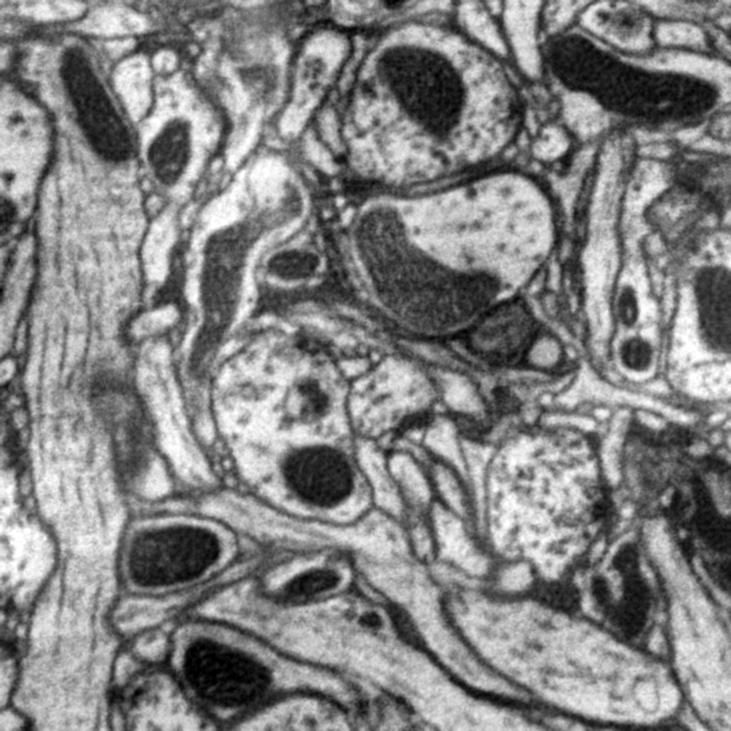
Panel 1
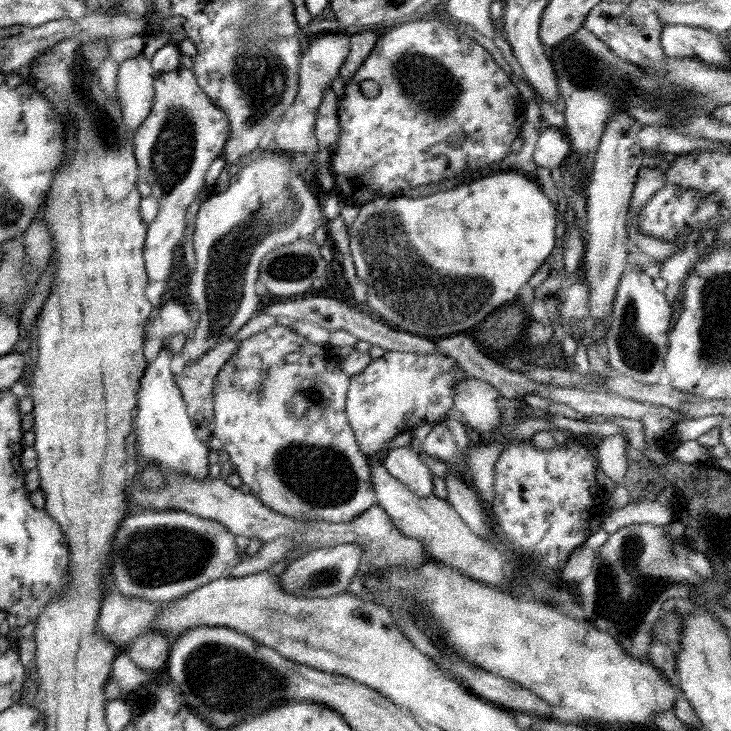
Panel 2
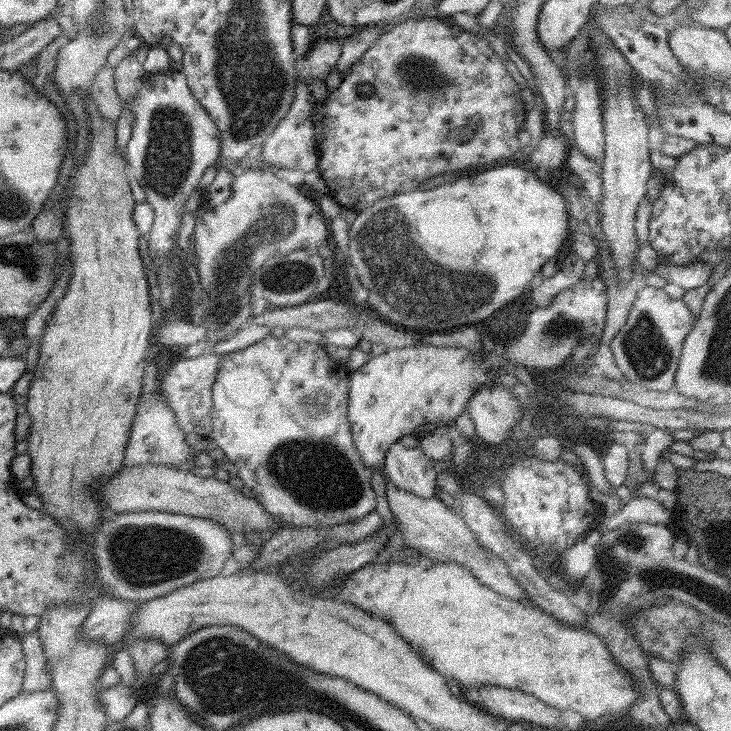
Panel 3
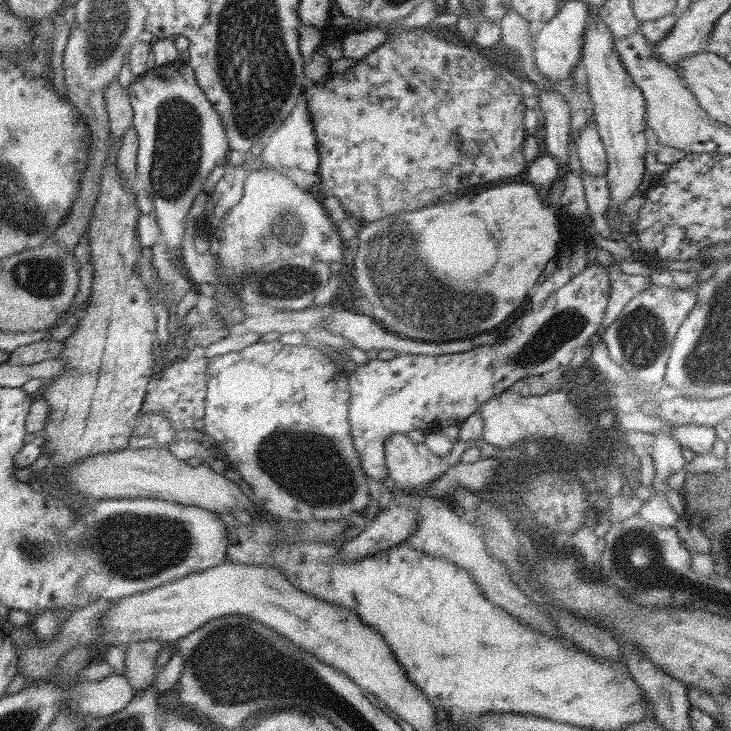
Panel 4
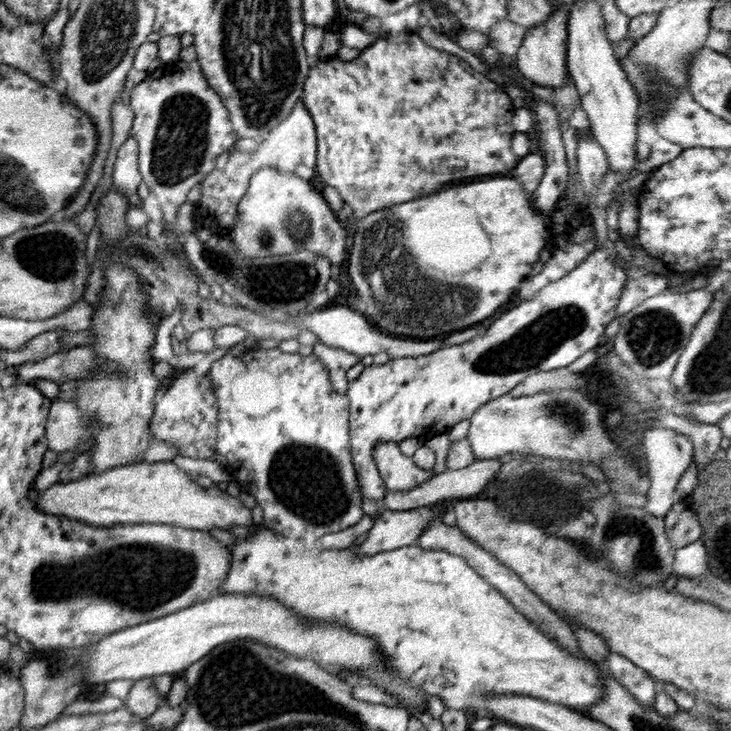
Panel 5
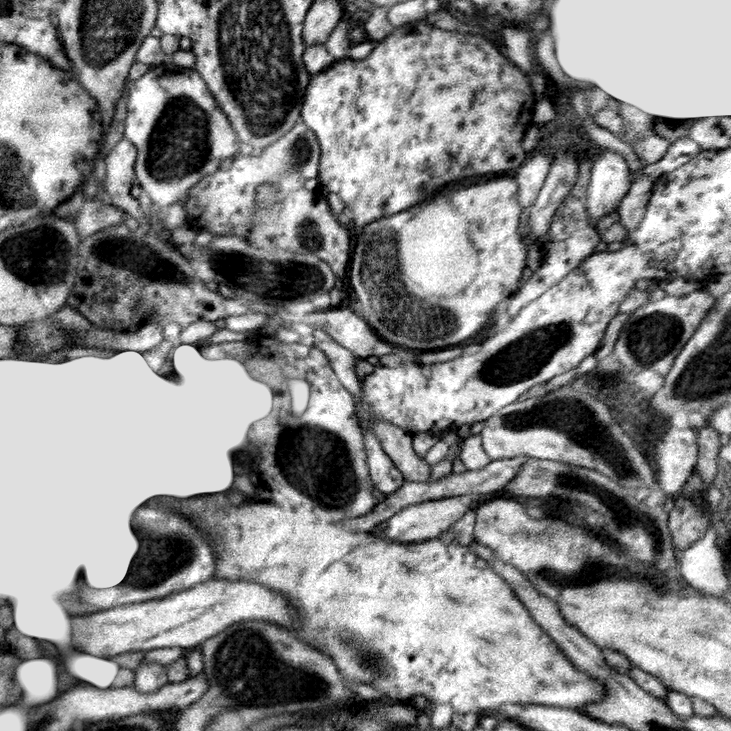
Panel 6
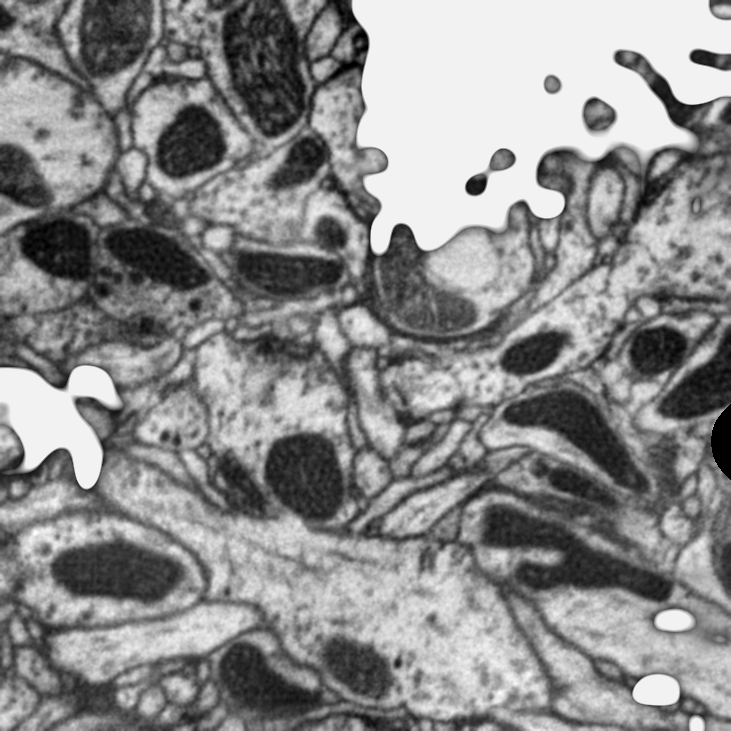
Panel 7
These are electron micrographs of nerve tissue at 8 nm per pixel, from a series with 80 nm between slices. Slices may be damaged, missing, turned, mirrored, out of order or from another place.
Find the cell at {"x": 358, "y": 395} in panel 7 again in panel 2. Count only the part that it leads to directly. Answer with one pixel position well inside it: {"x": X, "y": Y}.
{"x": 403, "y": 463}

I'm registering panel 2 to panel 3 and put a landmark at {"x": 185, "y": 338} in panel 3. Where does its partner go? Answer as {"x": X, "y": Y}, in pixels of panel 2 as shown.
{"x": 188, "y": 332}

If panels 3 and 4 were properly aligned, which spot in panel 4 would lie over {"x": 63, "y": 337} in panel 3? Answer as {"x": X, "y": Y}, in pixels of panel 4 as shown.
{"x": 71, "y": 344}

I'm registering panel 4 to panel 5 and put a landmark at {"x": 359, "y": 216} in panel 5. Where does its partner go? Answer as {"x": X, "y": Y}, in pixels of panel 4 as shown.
{"x": 366, "y": 226}

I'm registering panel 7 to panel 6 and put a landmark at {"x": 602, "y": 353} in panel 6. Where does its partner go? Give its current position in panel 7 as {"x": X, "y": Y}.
{"x": 602, "y": 360}

